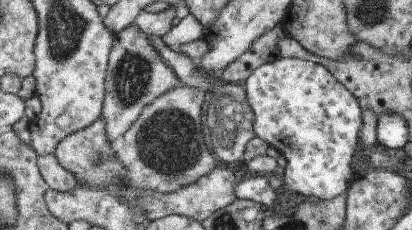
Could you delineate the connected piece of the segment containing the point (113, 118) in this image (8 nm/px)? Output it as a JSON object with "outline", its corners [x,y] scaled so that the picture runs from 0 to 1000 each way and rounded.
{"outline":[[[325,104],[289,130],[274,157],[265,217],[252,352],[255,422],[243,504],[252,526],[265,622],[311,565],[362,443],[432,370],[425,322],[362,187],[352,143]]]}

